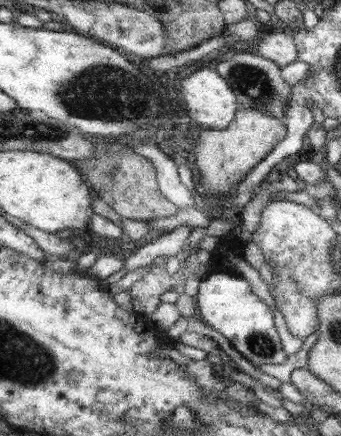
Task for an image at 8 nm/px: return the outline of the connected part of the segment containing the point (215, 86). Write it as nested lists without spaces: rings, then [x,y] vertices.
[[[200,68],[189,74],[187,79],[181,81],[181,93],[183,103],[186,104],[186,113],[198,125],[213,130],[225,130],[238,115],[241,104],[238,95],[227,78],[216,69]]]

